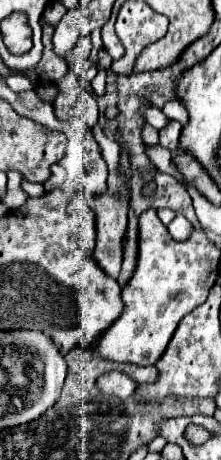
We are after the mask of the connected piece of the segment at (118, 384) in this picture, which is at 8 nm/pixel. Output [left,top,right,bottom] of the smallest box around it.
[96,370,136,398]

